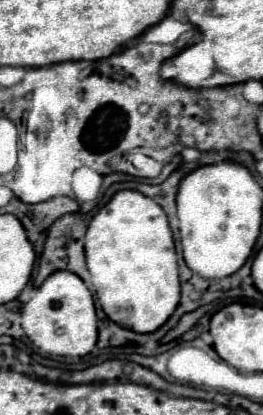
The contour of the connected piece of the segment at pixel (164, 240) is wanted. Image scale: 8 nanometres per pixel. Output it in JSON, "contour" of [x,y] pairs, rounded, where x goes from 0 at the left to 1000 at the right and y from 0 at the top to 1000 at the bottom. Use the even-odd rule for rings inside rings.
{"contour":[[[456,458],[426,472],[426,482],[373,506],[373,516],[342,530],[327,573],[327,636],[350,670],[357,704],[395,757],[464,790],[494,790],[510,800],[555,805],[608,790],[662,752],[684,723],[684,670],[669,636],[662,573],[624,506],[563,472],[517,458]]]}

